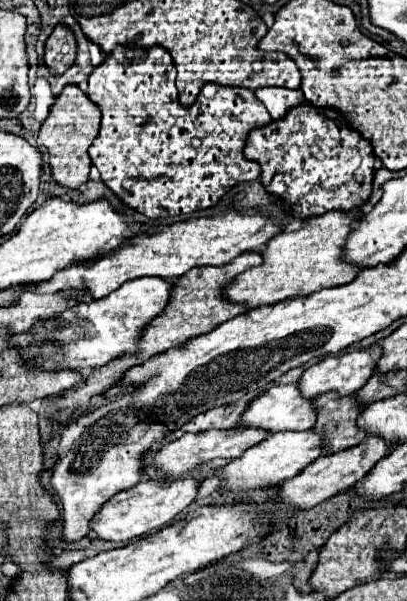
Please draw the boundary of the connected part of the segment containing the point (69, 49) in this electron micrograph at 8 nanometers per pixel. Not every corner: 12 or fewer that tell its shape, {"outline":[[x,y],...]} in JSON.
{"outline":[[57,24],[45,42],[45,64],[63,74],[75,62],[77,40]]}

